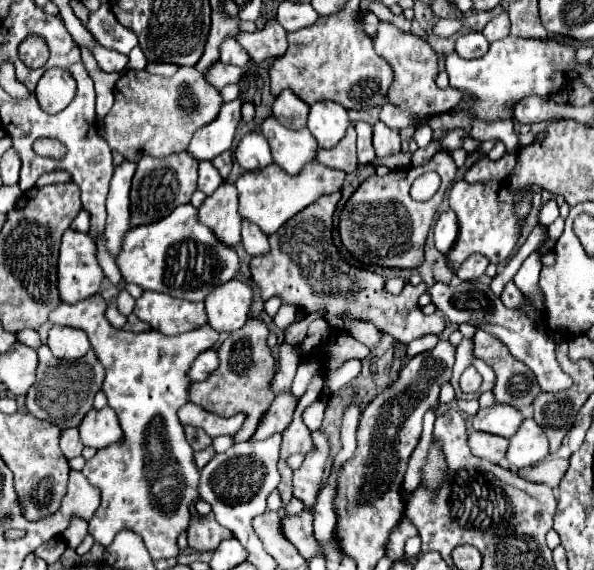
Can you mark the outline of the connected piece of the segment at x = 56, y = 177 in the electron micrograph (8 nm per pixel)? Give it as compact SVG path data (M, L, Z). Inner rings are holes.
M48 172L36 182L36 188L44 188L48 184L58 184L58 182L70 182L70 176L66 176L66 172Z

